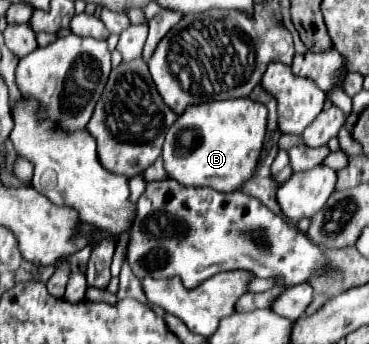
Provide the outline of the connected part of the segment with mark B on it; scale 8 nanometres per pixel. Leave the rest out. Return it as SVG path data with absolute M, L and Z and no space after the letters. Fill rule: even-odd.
M249 97L235 101L206 101L185 109L167 131L163 145L163 165L169 179L187 187L213 187L217 191L237 191L251 179L263 137L267 131L267 109Z

